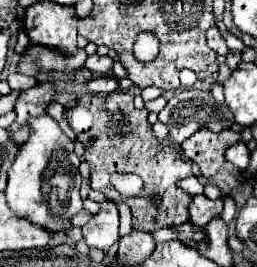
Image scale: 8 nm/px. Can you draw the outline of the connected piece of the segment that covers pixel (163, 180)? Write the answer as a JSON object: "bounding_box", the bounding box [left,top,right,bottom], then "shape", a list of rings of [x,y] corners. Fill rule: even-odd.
{"bounding_box":[69,93,191,231],"shape":[[[111,93],[111,95],[83,95],[77,99],[77,105],[69,113],[69,125],[75,131],[77,139],[85,143],[85,161],[91,167],[91,189],[103,193],[107,199],[119,203],[125,201],[133,211],[133,227],[137,231],[163,229],[169,225],[183,225],[189,221],[187,205],[191,195],[185,193],[177,181],[191,175],[191,163],[185,161],[179,149],[169,139],[155,137],[149,121],[147,109],[133,107],[133,93]],[[113,113],[123,113],[131,125],[131,131],[125,135],[119,127],[111,123]],[[111,173],[137,173],[143,179],[143,191],[137,197],[121,195],[109,181]],[[159,191],[163,195],[163,207],[149,209],[149,199]]]}

